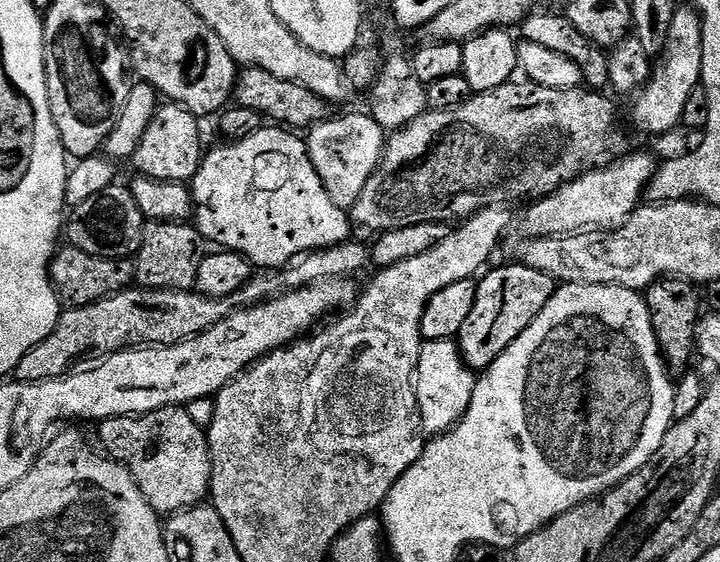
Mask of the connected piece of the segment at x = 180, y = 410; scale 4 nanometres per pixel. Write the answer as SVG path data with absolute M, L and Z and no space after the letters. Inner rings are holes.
M169 406L166 408L159 408L153 412L145 412L134 416L115 416L109 420L103 421L99 425L101 445L108 444L107 451L114 454L115 459L119 463L126 465L130 470L130 474L136 477L136 484L142 490L142 494L150 502L150 506L157 514L171 514L173 512L183 512L185 508L194 508L203 505L209 499L210 489L212 486L212 455L208 449L208 434L205 429L198 426L197 423L190 418L187 407L184 406Z

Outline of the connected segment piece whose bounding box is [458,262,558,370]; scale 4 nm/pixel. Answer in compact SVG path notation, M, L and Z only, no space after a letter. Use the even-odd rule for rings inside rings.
M521 262L487 272L479 277L474 310L470 310L470 318L466 318L466 326L462 326L458 337L460 354L473 370L489 368L512 345L514 338L538 318L542 306L550 302L558 287L550 274L531 269Z

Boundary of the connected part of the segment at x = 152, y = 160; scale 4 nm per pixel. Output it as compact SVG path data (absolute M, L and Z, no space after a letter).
M161 103L146 134L142 134L140 144L130 161L131 167L136 167L135 171L139 175L148 176L151 180L188 184L194 174L198 174L200 161L206 152L206 148L200 145L200 124L198 117L181 104Z

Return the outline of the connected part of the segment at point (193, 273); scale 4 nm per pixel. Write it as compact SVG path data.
M153 220L145 223L140 248L136 251L135 283L142 288L191 292L196 287L198 266L206 255L206 241L200 231L188 222Z

